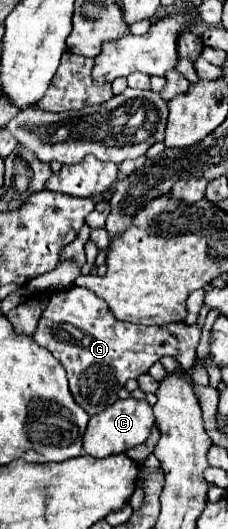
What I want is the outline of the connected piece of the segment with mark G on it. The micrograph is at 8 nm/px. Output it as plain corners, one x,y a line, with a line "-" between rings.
70,287
50,295
50,303
44,309
32,339
62,363
76,403
88,415
96,415
118,399
118,391
128,379
144,375
162,355
174,357
186,371
190,371
196,357
196,345
200,341
200,329
209,311
209,307
202,305
194,325
170,323
156,327
124,323
118,321
106,301
98,299
92,291

